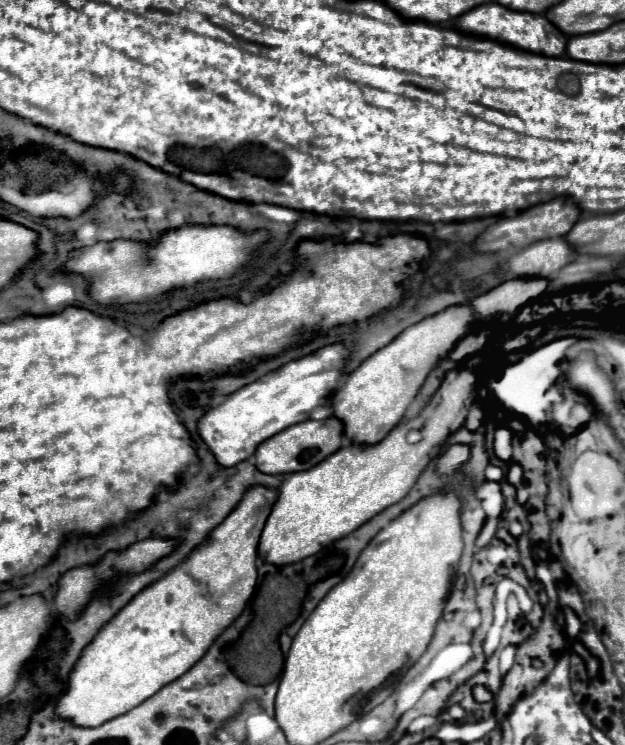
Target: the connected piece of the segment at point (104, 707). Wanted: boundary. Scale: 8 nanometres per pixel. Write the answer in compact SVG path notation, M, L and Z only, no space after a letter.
M262 486L250 488L236 510L216 530L212 530L204 544L194 548L192 554L170 574L136 594L82 650L72 672L68 674L68 686L54 702L56 716L60 720L70 720L74 726L94 728L136 708L162 686L188 672L204 656L220 632L228 628L250 603L256 588L256 544L274 502L276 490Z

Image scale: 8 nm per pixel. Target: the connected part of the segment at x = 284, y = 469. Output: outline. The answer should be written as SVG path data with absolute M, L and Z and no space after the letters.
M330 416L326 420L306 420L300 424L294 424L270 438L266 438L254 454L254 466L256 470L264 474L290 474L290 472L302 472L316 464L320 464L324 458L340 450L344 444L344 424L336 416Z

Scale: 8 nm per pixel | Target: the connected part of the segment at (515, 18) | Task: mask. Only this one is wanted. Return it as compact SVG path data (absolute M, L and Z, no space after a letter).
M496 2L476 6L474 10L462 14L456 20L456 28L460 32L464 32L464 34L472 34L472 36L480 36L480 38L490 38L494 42L500 42L500 44L506 44L506 46L514 46L518 50L540 54L540 56L560 58L560 56L566 54L564 52L566 36L552 22L548 22L548 18L544 14L516 12L516 10L504 8L504 6L496 4Z

